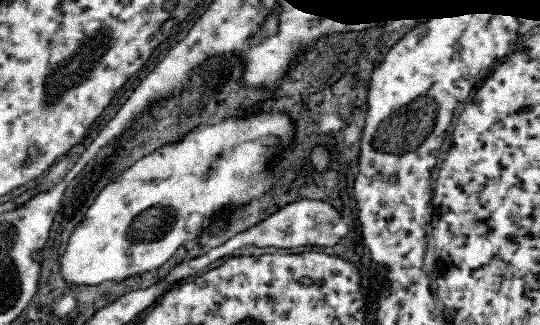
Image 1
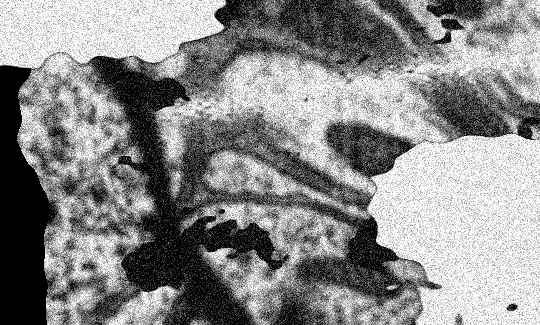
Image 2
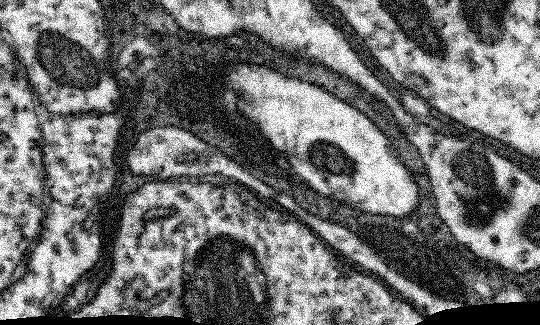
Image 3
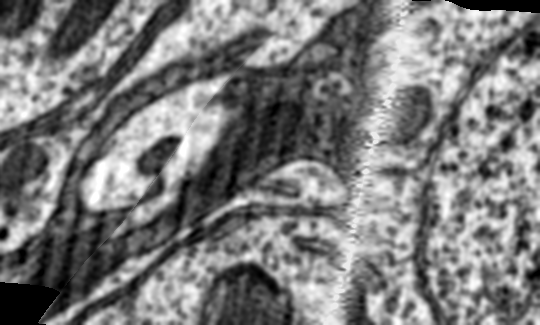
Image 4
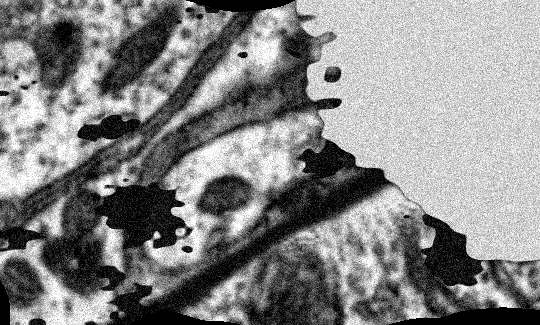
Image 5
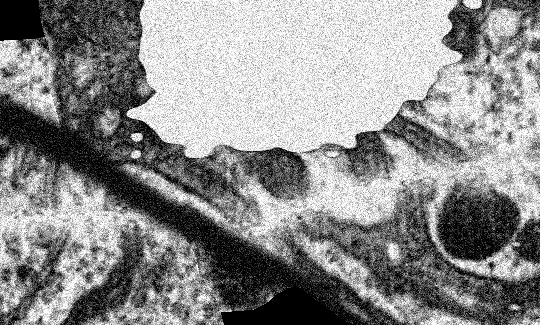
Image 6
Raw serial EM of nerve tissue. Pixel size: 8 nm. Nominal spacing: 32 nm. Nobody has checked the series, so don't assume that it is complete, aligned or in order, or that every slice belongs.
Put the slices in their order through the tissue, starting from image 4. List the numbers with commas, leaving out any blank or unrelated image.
4, 3, 5, 1, 6, 2

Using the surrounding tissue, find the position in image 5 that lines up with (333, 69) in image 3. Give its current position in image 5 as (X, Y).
(216, 113)

